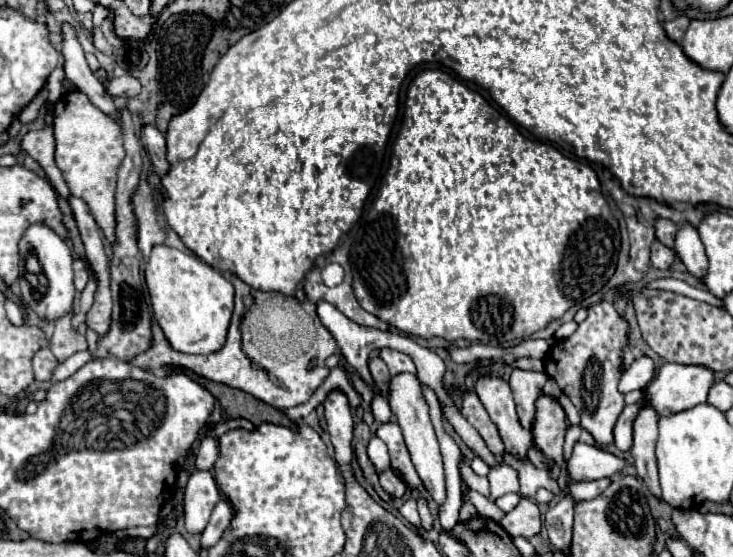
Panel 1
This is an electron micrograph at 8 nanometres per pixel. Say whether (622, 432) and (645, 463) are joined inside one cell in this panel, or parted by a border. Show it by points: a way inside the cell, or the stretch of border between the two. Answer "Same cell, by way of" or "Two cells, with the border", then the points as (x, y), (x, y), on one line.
Two cells, with the border (630, 450), (632, 447), (633, 421), (635, 420), (635, 417), (638, 413), (638, 408), (640, 408), (641, 405)

